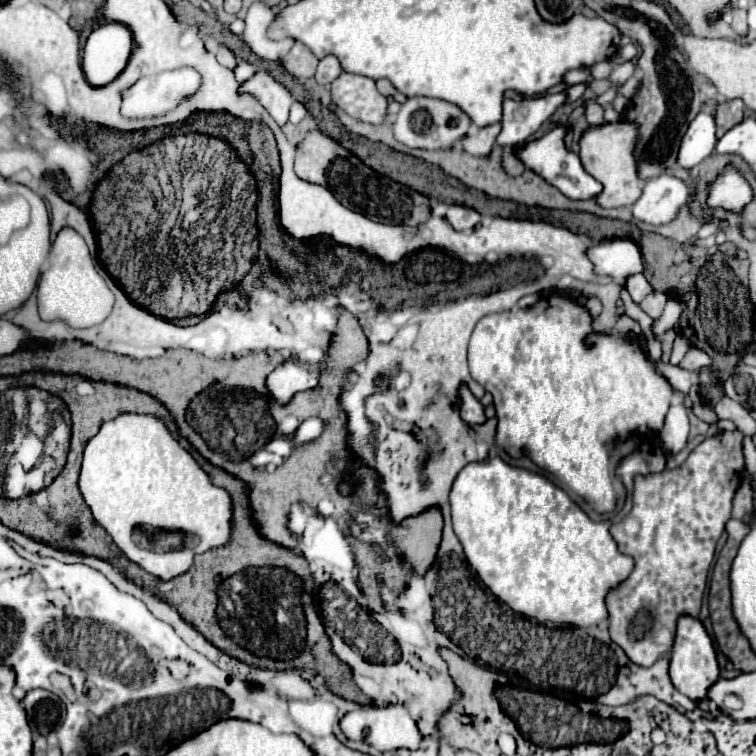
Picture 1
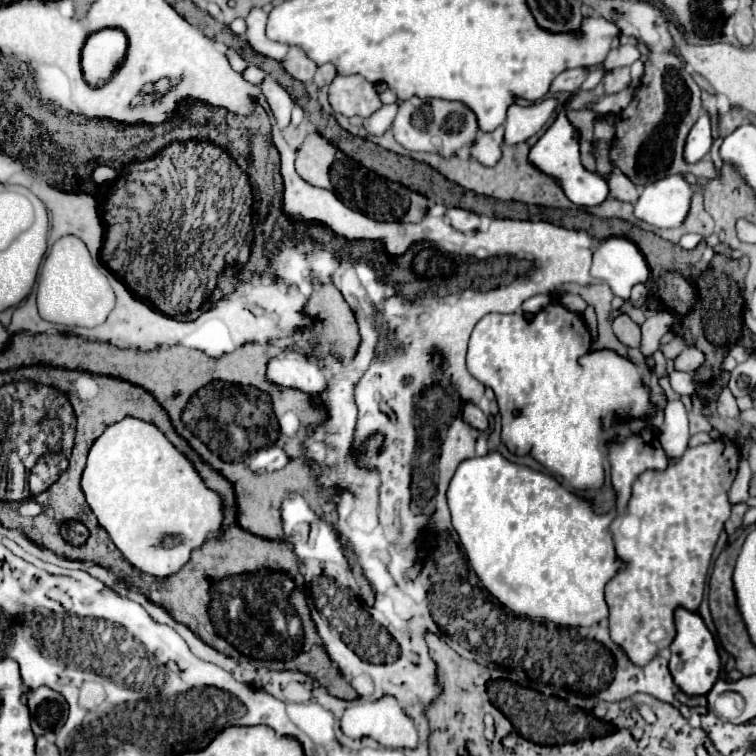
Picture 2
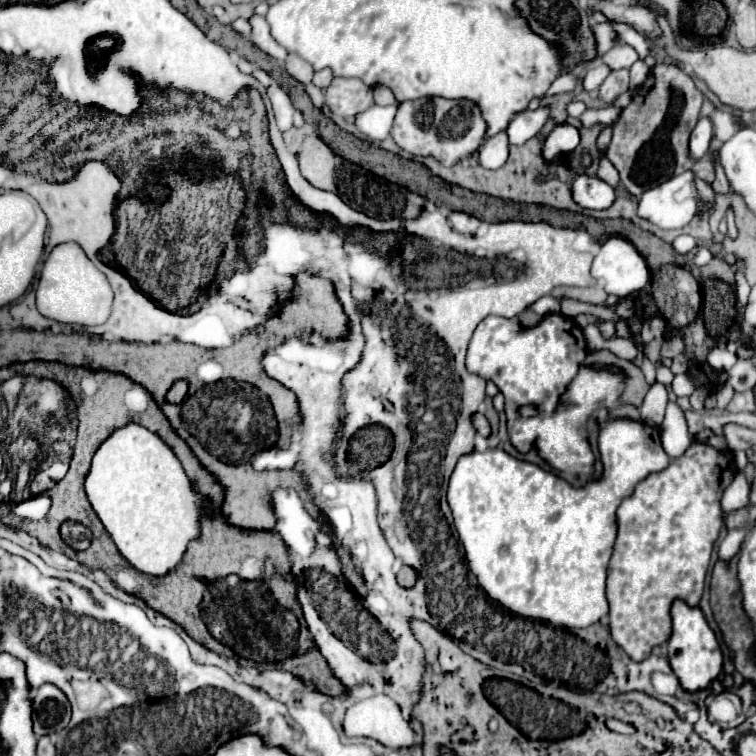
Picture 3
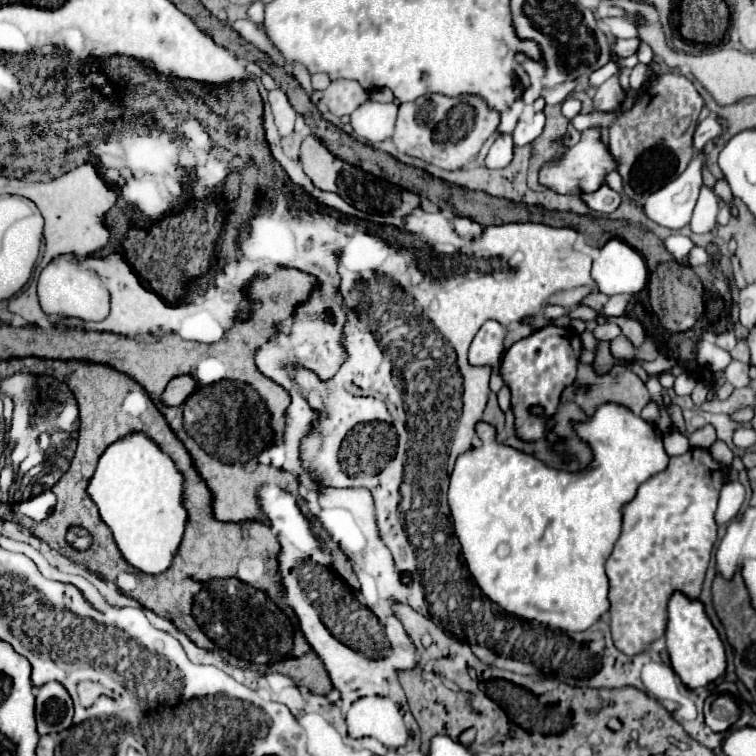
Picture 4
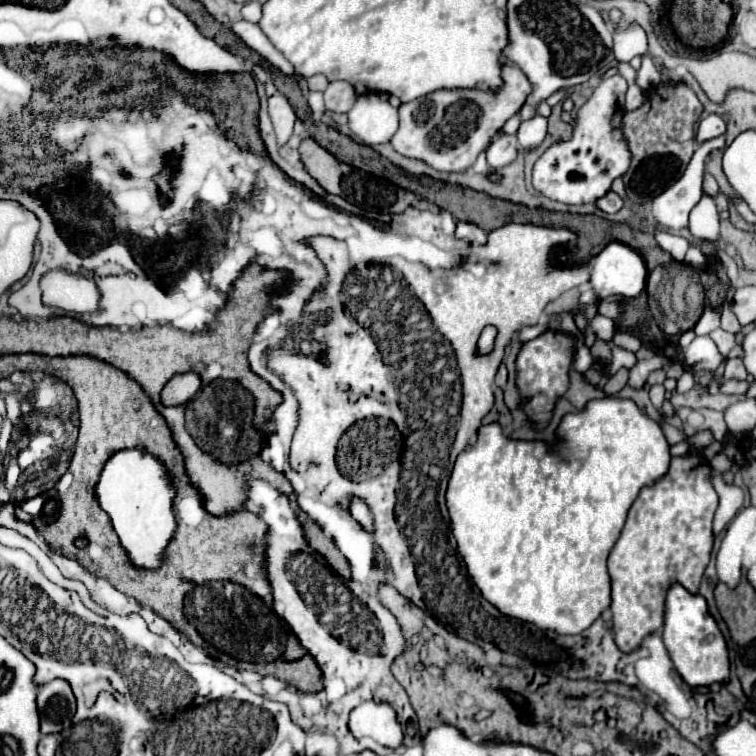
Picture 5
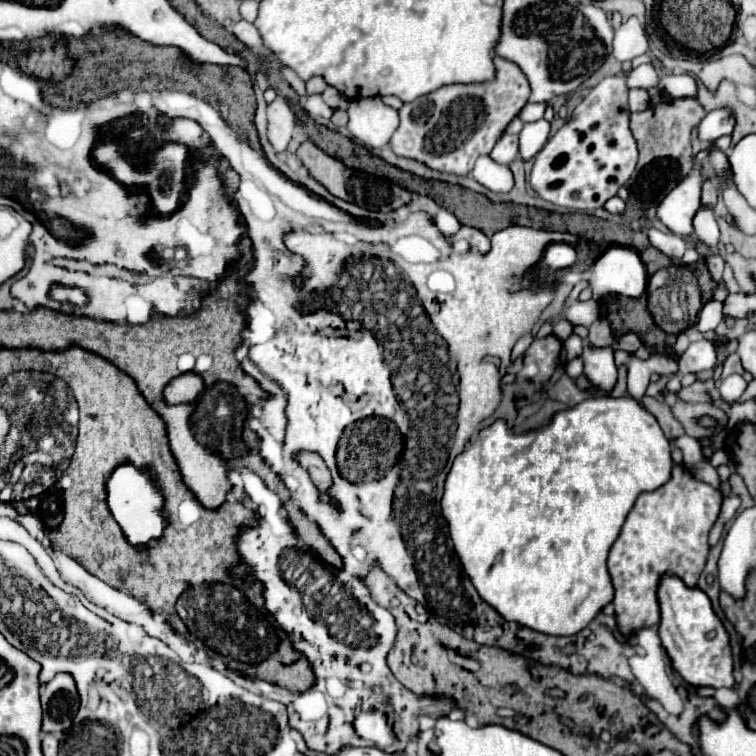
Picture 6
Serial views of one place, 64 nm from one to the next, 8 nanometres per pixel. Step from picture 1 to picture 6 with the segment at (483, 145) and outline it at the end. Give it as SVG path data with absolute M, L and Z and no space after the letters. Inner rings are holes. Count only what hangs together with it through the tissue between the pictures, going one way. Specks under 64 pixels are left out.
M502 134L490 152L490 158L494 158L494 162L502 162L502 164L514 162L516 156L518 156L518 138L514 138L512 134Z

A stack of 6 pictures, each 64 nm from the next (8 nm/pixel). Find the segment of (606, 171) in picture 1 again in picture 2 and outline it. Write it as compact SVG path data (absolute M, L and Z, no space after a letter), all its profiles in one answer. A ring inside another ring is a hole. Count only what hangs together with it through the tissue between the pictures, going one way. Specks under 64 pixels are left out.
M616 166L612 168L612 172L604 174L602 178L610 186L610 198L612 200L634 204L640 198L642 188L634 186L634 182L630 182L630 178L626 178L626 174L622 174L622 170L618 170Z

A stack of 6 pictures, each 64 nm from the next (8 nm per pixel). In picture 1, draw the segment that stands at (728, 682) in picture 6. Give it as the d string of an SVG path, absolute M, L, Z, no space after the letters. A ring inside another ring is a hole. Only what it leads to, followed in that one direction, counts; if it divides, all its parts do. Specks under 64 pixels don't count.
M682 616L678 620L676 642L672 648L672 658L670 658L670 680L676 686L676 690L688 696L692 702L704 700L708 688L718 680L718 662L716 662L712 640L706 634L702 622L692 616Z

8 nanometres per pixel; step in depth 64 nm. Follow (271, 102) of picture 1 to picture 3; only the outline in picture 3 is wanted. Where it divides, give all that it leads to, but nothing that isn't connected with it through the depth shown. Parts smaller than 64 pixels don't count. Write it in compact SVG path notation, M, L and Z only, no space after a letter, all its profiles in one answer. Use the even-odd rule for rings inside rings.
M272 82L268 86L268 98L272 102L272 110L274 110L274 116L276 116L276 122L278 122L278 128L282 132L290 130L292 128L292 114L294 114L294 106L290 102L290 96L276 84Z

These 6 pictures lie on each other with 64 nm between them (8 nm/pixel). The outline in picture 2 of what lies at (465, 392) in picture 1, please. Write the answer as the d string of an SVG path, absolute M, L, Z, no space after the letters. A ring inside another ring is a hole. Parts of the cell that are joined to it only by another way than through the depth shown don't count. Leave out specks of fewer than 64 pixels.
M466 402L464 412L462 412L462 420L472 424L478 430L486 430L488 428L488 416L476 404L472 404L472 402Z

